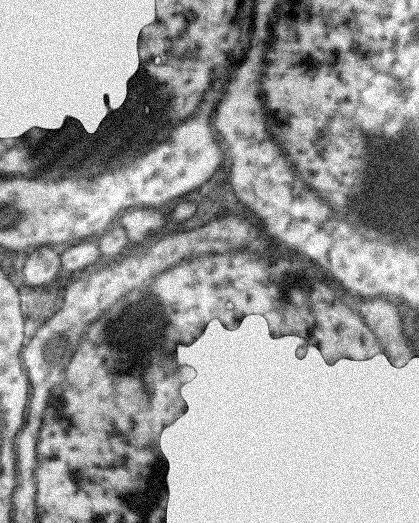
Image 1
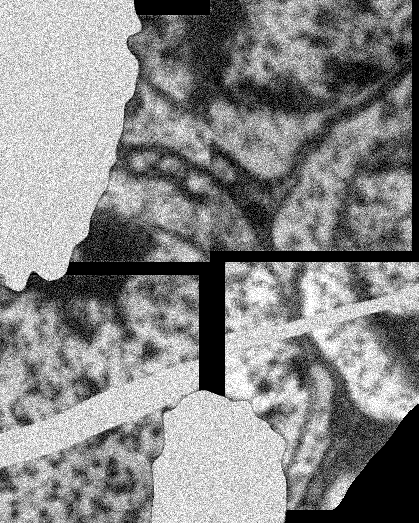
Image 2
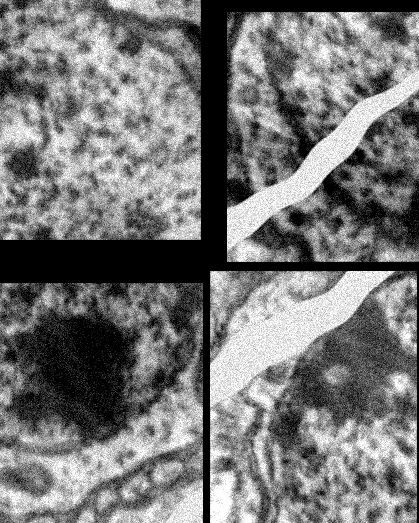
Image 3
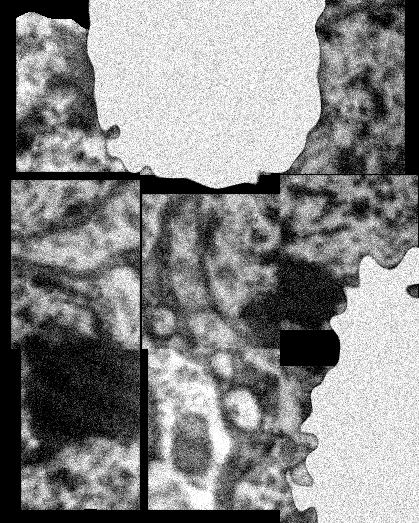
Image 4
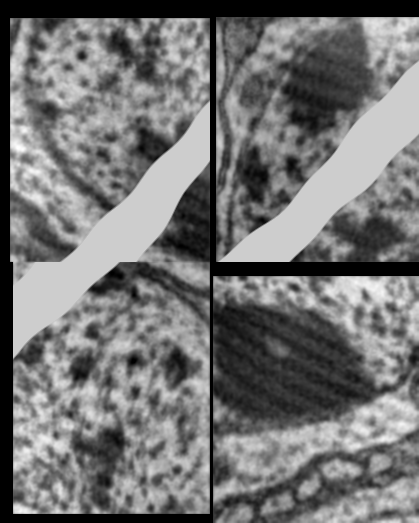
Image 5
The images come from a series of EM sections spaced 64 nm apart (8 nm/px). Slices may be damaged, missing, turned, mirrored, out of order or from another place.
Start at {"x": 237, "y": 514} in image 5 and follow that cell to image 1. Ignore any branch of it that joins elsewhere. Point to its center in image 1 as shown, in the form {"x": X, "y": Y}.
{"x": 43, "y": 267}

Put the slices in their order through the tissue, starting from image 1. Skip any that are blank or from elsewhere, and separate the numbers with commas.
1, 5, 4, 3, 2

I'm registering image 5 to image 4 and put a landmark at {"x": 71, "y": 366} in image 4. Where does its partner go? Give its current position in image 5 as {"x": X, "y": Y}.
{"x": 294, "y": 349}

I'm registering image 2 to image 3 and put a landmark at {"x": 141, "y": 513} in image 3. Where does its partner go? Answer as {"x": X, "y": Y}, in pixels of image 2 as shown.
{"x": 188, "y": 209}

